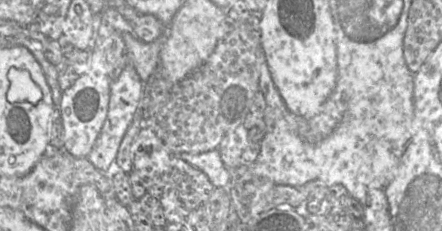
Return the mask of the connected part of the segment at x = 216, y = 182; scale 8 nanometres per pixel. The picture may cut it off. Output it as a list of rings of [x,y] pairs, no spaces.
[[[218,148],[206,152],[184,152],[176,155],[204,172],[214,187],[228,187],[231,170],[222,161]]]

